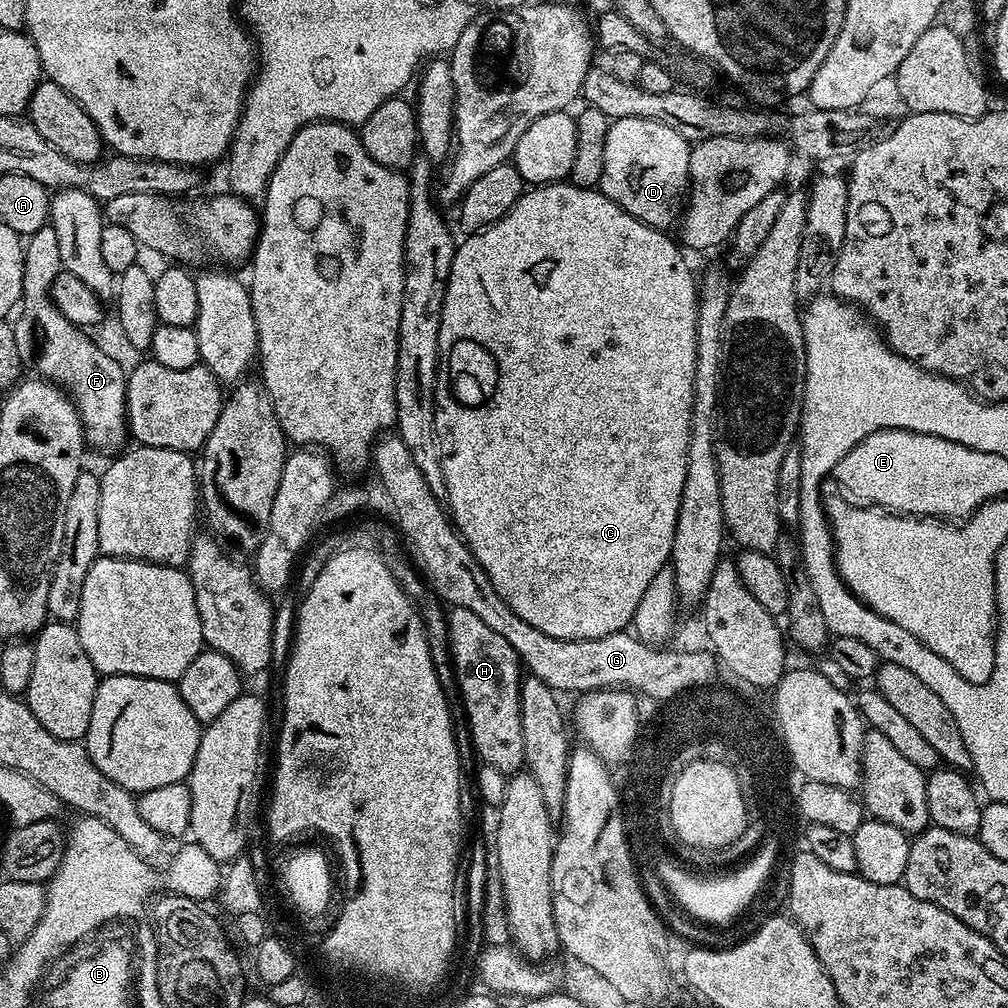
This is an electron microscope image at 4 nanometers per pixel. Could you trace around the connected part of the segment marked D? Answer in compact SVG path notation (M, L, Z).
M626 117L612 120L606 134L606 155L598 188L626 214L638 218L651 228L668 230L681 219L682 209L690 191L690 158L692 148L688 140L668 125L650 118Z

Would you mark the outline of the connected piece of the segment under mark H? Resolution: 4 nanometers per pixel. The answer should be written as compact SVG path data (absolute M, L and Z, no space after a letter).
M452 608L448 613L448 644L452 647L452 664L456 667L456 684L464 699L464 712L468 715L468 728L472 731L472 744L484 764L494 766L505 774L516 774L525 767L522 710L520 709L520 682L522 663L520 656L495 630L490 630L477 615L466 609Z

